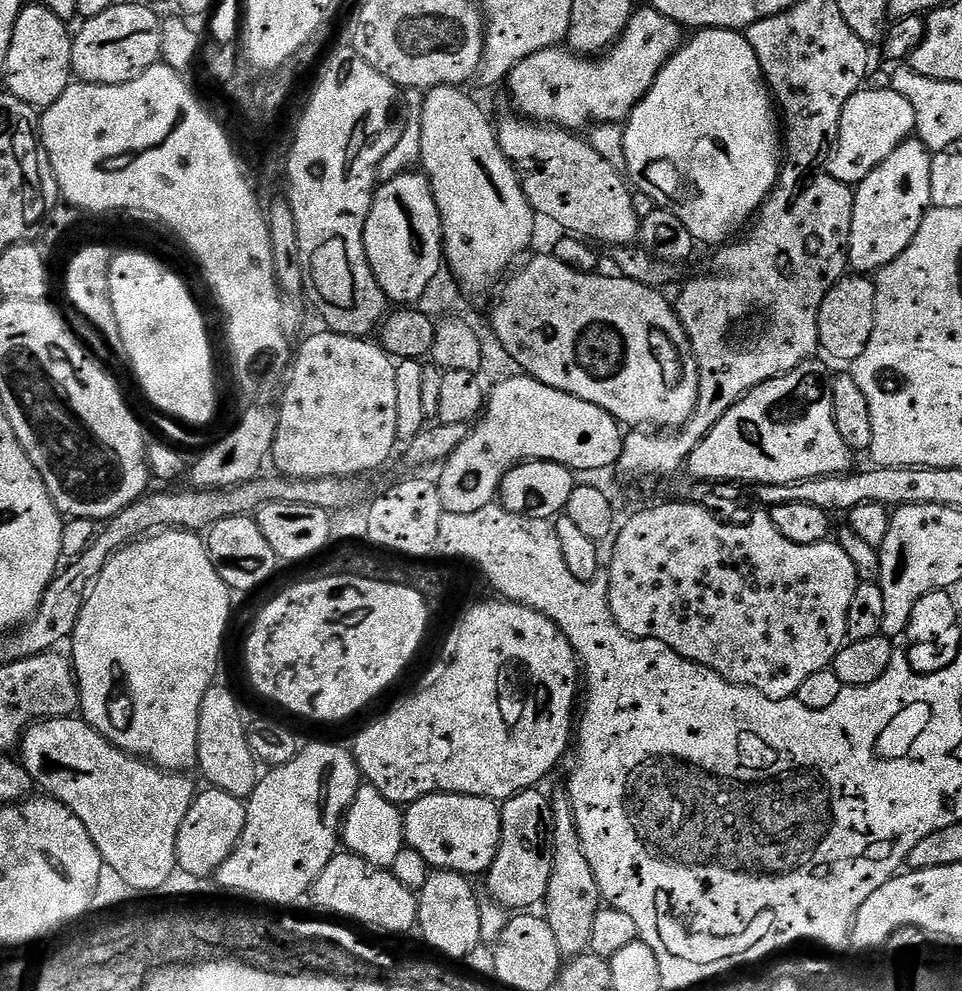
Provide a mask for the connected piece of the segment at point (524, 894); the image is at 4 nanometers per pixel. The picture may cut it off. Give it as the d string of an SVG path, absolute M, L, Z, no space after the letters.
M540 790L520 792L503 801L500 808L500 848L486 876L492 887L491 899L508 910L532 910L535 904L543 905L552 877L553 855L552 804Z

